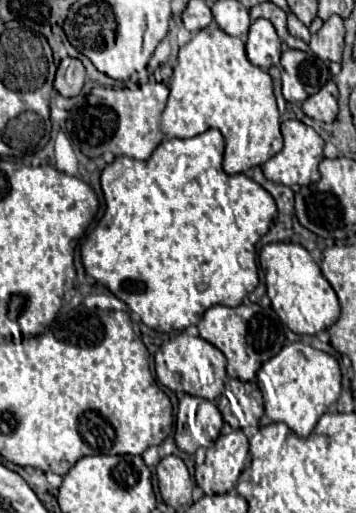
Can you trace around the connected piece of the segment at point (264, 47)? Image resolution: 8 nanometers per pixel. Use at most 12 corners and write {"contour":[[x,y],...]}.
{"contour":[[254,20],[246,40],[248,60],[268,70],[282,42],[270,20]]}

